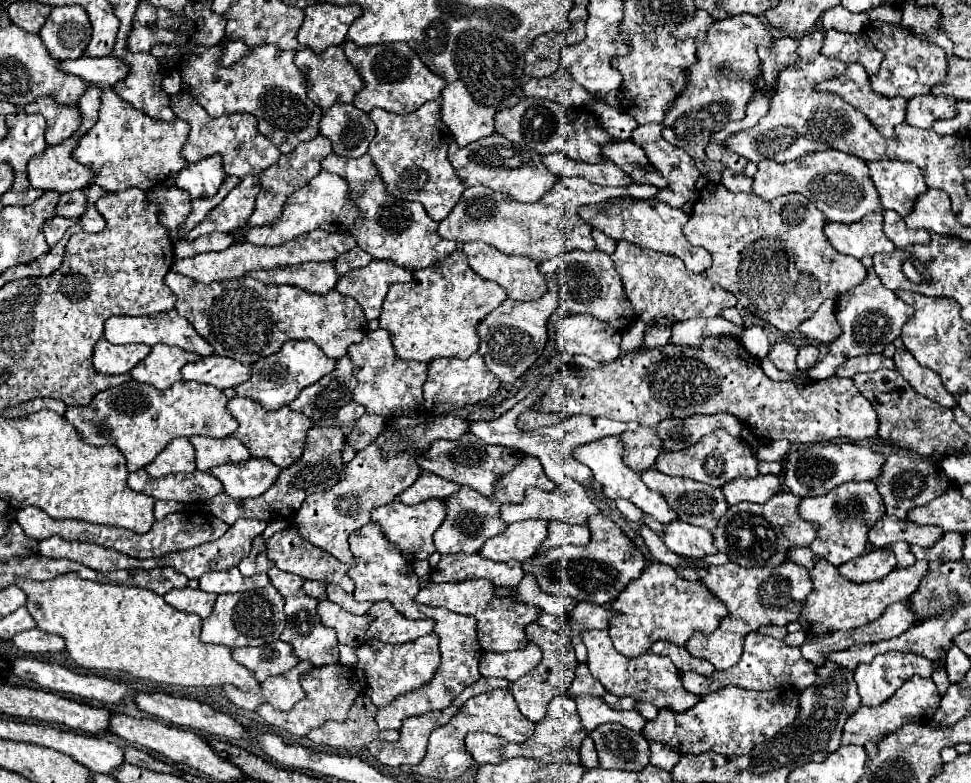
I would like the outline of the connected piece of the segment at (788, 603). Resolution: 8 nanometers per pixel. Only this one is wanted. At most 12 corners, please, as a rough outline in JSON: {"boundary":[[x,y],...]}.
{"boundary":[[794,563],[676,567],[728,609],[686,651],[716,671],[738,663],[760,625],[796,621],[812,589]]}

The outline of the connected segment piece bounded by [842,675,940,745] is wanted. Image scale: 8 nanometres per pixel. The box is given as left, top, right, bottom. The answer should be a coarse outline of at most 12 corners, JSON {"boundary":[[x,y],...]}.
{"boundary":[[914,675],[886,703],[860,707],[842,745],[864,745],[926,723],[940,705],[932,679]]}

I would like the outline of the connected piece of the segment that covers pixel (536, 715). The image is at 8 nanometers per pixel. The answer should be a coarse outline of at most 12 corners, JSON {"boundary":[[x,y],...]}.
{"boundary":[[538,623],[526,639],[542,649],[534,671],[510,685],[520,713],[538,723],[564,695],[578,661],[570,639]]}

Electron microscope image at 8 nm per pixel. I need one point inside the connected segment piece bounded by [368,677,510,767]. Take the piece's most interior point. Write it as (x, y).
(411, 747)

